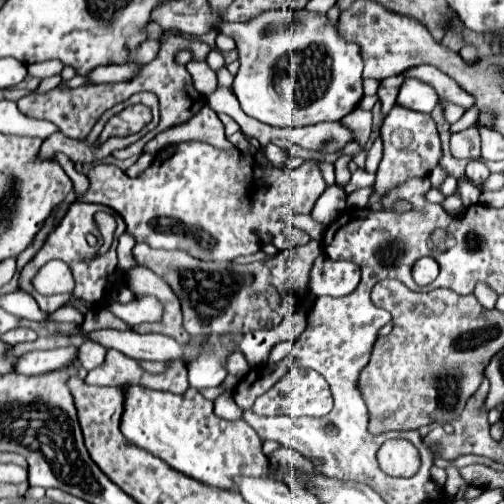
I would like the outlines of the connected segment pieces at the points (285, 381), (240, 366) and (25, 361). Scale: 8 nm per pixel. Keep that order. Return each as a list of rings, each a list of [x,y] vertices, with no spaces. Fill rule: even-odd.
[[[291,369],[277,385],[273,385],[267,393],[263,393],[255,405],[253,413],[269,417],[269,415],[291,415],[291,417],[301,417],[301,415],[311,415],[311,417],[323,417],[331,411],[333,407],[333,397],[329,393],[327,381],[313,369]]]
[[[233,351],[233,353],[227,357],[227,361],[225,361],[225,369],[227,369],[227,373],[231,373],[231,375],[239,375],[239,373],[249,371],[251,367],[249,367],[249,363],[245,361],[245,357],[243,357],[241,351]]]
[[[63,347],[51,351],[27,351],[25,355],[17,357],[13,367],[21,375],[41,375],[55,369],[65,367],[77,355],[77,347]]]

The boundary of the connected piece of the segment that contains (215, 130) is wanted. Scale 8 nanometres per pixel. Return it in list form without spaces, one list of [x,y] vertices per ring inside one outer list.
[[[205,103],[197,115],[193,115],[187,123],[181,123],[173,129],[167,129],[159,133],[155,139],[151,139],[145,145],[145,153],[155,155],[157,151],[165,149],[167,145],[173,143],[183,143],[183,141],[205,141],[217,149],[233,149],[233,143],[225,137],[223,123],[217,117],[217,113]]]

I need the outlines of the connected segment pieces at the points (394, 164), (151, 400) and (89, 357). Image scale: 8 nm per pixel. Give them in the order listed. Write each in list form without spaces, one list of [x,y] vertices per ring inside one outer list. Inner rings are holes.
[[[395,105],[391,109],[391,113],[387,115],[387,119],[383,121],[381,135],[383,135],[383,143],[385,143],[385,153],[383,153],[383,161],[377,169],[375,193],[369,201],[371,209],[381,209],[379,201],[391,187],[397,187],[399,183],[403,183],[405,179],[411,179],[411,177],[429,175],[439,165],[441,155],[443,155],[437,125],[431,115],[423,115],[423,113],[409,111],[405,107]]]
[[[141,385],[131,387],[125,391],[121,433],[129,445],[145,449],[163,459],[171,469],[217,489],[237,491],[235,477],[267,477],[269,473],[269,457],[263,455],[255,429],[243,419],[219,419],[213,413],[213,403],[195,389],[175,395]]]
[[[85,341],[81,347],[79,347],[79,359],[81,359],[81,365],[91,371],[95,369],[97,365],[101,365],[101,361],[105,361],[105,353],[107,349],[95,341]]]

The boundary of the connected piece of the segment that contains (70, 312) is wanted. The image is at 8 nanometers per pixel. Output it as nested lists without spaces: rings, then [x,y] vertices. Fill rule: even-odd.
[[[61,307],[61,309],[57,309],[53,315],[47,317],[47,323],[49,323],[49,321],[53,321],[53,323],[63,323],[63,321],[67,321],[67,323],[79,325],[79,323],[85,321],[85,313],[73,309],[73,307]]]

